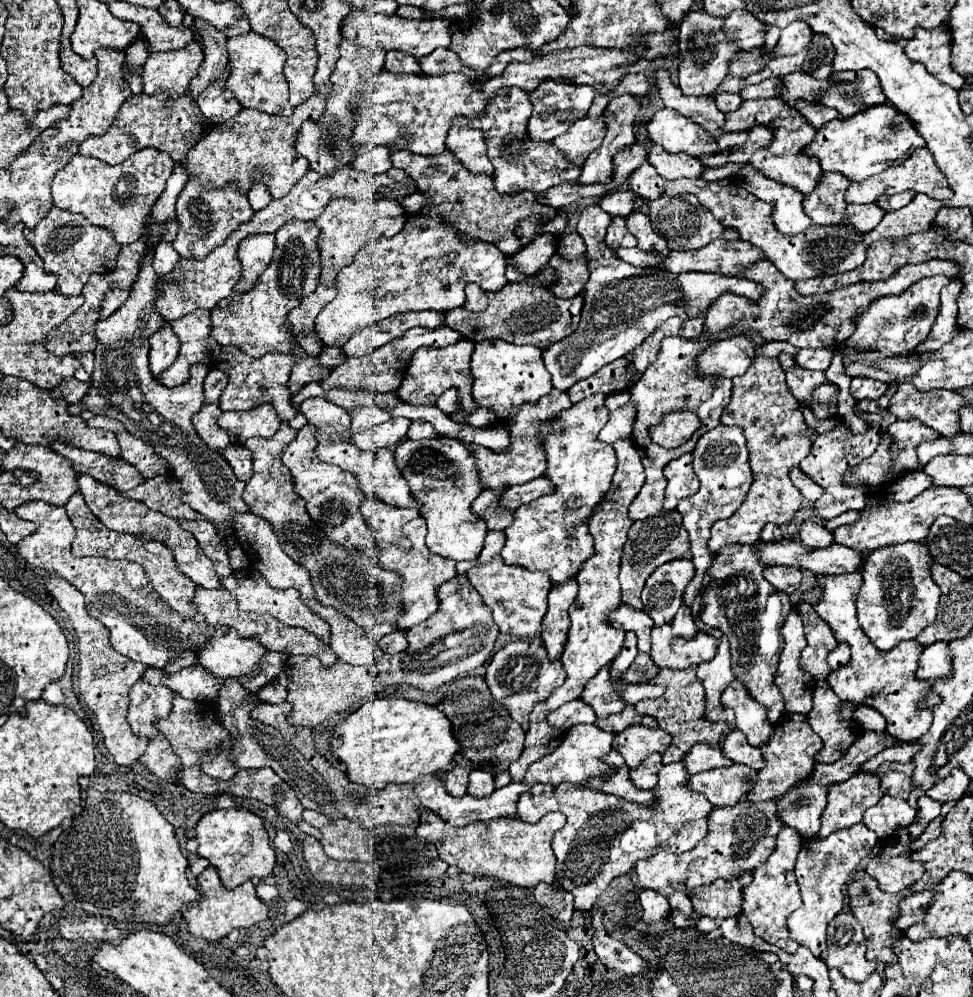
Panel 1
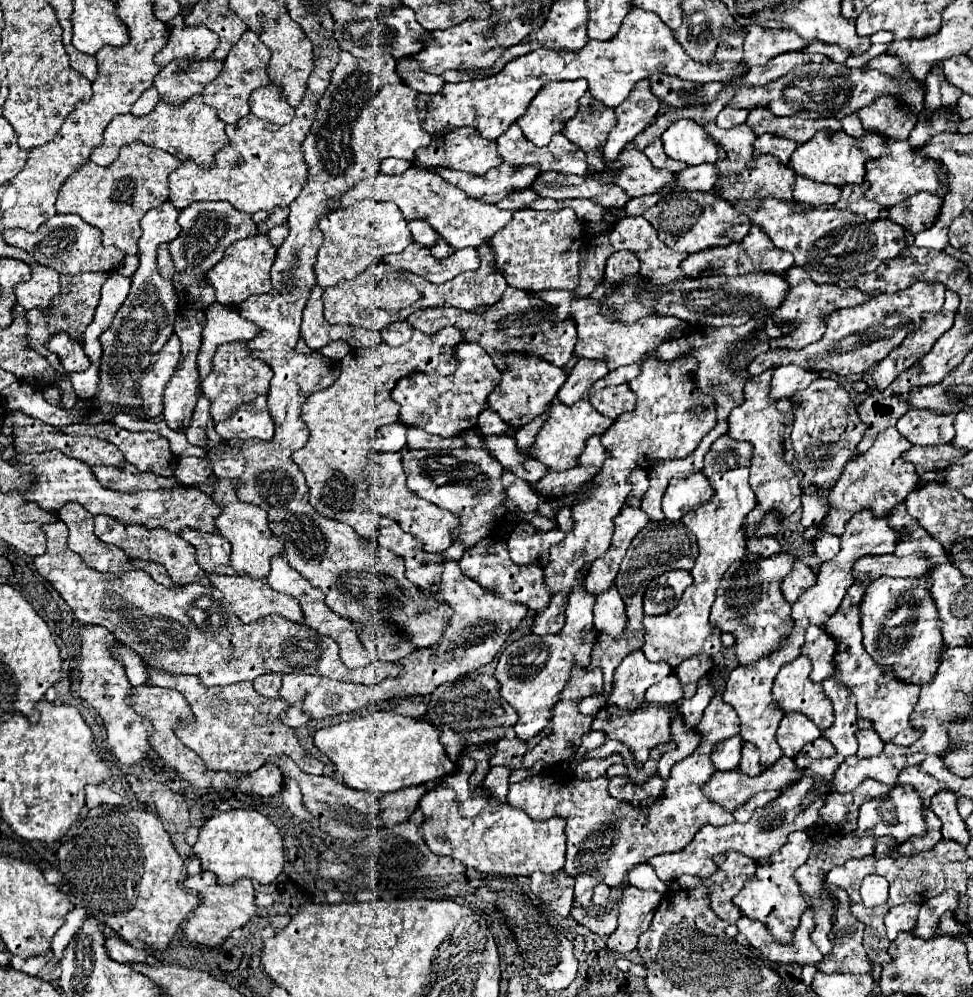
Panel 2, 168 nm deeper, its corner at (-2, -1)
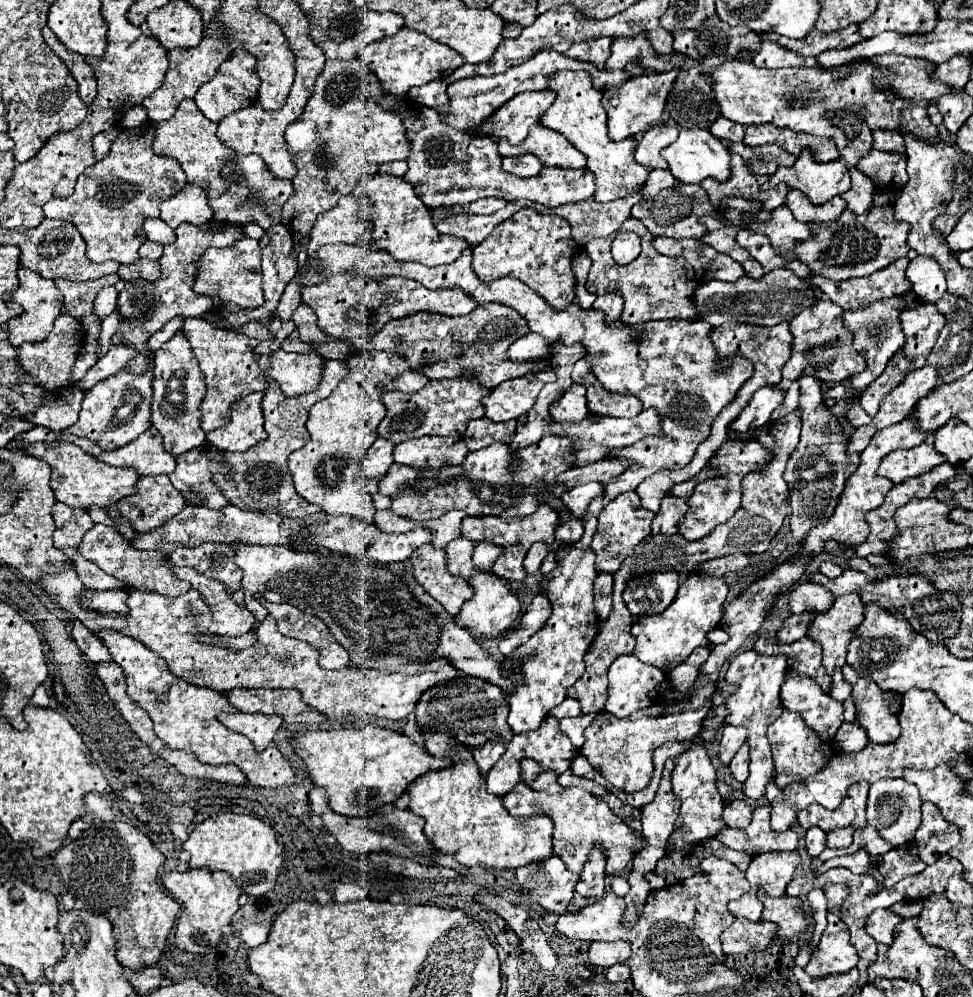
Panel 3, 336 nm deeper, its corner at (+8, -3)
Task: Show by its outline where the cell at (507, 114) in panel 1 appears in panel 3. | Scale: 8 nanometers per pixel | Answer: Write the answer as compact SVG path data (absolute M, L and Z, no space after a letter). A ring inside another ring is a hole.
M533 124L529 136L521 146L511 146L505 138L499 140L499 154L501 156L521 156L533 154L541 160L543 166L557 166L557 168L583 168L585 156L561 134L549 130L541 124Z

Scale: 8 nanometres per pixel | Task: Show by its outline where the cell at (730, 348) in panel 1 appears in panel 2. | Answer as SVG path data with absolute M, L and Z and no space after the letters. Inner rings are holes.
M915 282L911 288L895 294L881 294L875 296L855 308L835 310L825 316L827 330L815 344L805 346L803 350L771 350L765 354L759 354L749 364L749 374L757 376L765 372L767 368L779 368L787 364L797 364L805 370L815 372L833 372L837 376L851 376L861 374L875 364L879 364L891 350L895 350L903 338L921 326L921 314L923 312L939 312L945 302L945 286L941 284L929 284L929 282Z

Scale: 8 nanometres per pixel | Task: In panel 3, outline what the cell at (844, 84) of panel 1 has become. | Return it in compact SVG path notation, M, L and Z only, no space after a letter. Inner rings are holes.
M873 130L873 148L879 148L879 150L901 150L905 152L903 148L903 134L895 132L895 130Z

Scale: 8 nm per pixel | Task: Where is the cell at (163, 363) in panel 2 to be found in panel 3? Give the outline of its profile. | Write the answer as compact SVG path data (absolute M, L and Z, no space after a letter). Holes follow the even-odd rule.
M153 360L145 366L143 374L135 374L131 370L121 370L119 374L113 374L105 380L101 380L97 386L85 390L85 398L81 404L79 420L69 428L71 434L93 438L97 446L103 450L115 450L131 440L135 440L139 434L143 434L147 428L151 428L151 382L153 382Z

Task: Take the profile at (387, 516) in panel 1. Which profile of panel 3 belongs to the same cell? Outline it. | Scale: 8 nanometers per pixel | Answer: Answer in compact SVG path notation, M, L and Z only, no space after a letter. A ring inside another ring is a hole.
M429 544L419 546L411 558L415 580L429 592L451 616L459 614L461 604L473 596L471 586L445 570L445 550L433 550Z

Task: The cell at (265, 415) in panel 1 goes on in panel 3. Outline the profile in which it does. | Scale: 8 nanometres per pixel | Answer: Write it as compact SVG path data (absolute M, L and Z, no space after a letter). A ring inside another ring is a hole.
M263 392L239 398L231 406L229 422L217 430L211 430L207 434L207 442L219 450L245 452L247 448L255 446L259 440L265 440L267 432L263 428L263 414L259 406L261 398Z

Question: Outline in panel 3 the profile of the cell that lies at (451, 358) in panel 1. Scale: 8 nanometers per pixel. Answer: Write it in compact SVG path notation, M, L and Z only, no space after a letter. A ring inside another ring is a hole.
M471 376L457 378L457 380L435 380L435 382L429 382L429 386L425 386L421 392L413 392L413 394L405 394L397 390L385 392L381 400L387 408L387 416L379 424L377 434L389 438L393 444L409 438L417 438L417 436L429 436L429 434L461 438L465 434L467 424L473 418L483 416L481 398L485 394L489 394L489 390L483 388L479 380Z

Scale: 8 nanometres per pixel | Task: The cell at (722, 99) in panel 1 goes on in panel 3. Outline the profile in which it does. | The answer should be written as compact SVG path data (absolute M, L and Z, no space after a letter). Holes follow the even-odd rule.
M717 118L717 122L713 122L713 126L709 128L709 132L713 136L717 136L719 140L741 142L743 134L745 134L745 126L741 126L739 122L729 122L727 118Z

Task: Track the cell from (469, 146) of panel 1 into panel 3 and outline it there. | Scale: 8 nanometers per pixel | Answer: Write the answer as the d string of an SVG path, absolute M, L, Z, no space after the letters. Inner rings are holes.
M395 102L397 110L405 116L405 128L411 142L411 152L407 158L409 170L405 174L405 182L421 186L419 198L425 202L427 208L437 208L441 204L469 204L479 198L495 196L511 200L527 198L531 202L543 206L559 206L577 200L589 200L595 192L595 178L593 172L587 168L579 170L557 170L557 168L543 168L537 176L519 178L501 170L501 156L497 152L497 142L489 136L469 136L461 134L461 130L453 130L445 126L437 112L427 106L413 106L413 104L399 104Z

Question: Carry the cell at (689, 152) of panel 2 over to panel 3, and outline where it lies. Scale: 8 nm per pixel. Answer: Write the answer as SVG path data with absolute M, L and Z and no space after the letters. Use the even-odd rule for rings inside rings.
M681 130L679 138L661 150L661 156L669 162L669 170L673 172L673 176L687 184L699 184L707 176L719 182L729 178L729 150L707 130Z

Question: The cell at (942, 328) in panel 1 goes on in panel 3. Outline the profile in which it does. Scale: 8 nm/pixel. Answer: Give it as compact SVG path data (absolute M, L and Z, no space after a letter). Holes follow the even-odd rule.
M929 302L921 304L921 306L915 308L915 310L905 310L905 312L899 316L899 320L901 320L901 326L903 326L903 334L905 334L905 338L907 338L905 346L903 346L897 354L893 354L893 358L887 362L883 374L881 374L879 378L875 378L875 380L861 392L861 408L863 408L869 416L877 412L879 402L883 400L883 396L889 394L889 390L893 390L893 386L897 386L897 384L901 382L901 378L905 378L905 374L907 374L909 370L921 368L921 366L925 364L925 358L929 356L931 348L935 346L937 334L939 334L941 328L945 326L945 316L935 308L935 304L929 304Z

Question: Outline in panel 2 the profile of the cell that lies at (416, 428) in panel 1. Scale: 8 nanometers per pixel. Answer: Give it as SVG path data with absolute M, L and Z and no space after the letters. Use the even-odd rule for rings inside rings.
M409 428L407 432L407 448L409 450L447 450L447 448L463 448L465 440L461 440L461 436L455 438L443 438L443 436L435 436L429 432L423 432L421 428Z

